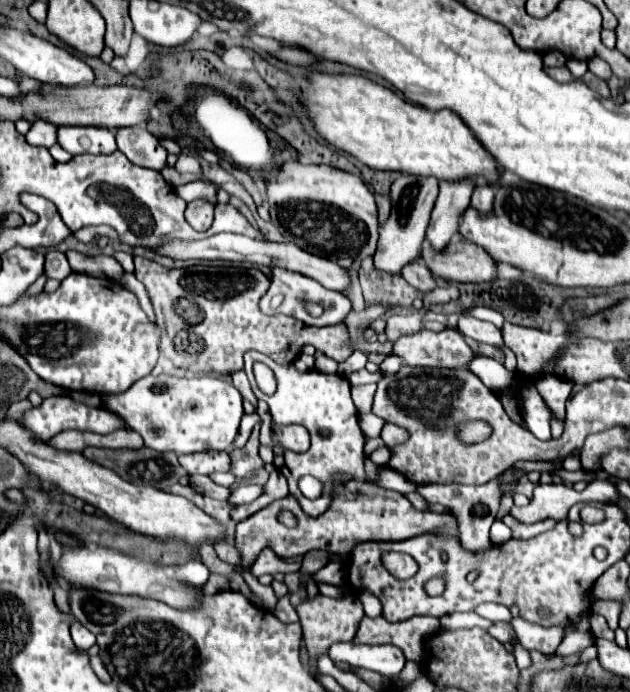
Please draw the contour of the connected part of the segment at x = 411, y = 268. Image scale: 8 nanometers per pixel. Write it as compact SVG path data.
M414 261L414 263L406 265L404 271L402 271L402 277L404 277L412 287L416 287L418 291L424 291L424 293L438 287L438 285L436 285L436 279L432 277L432 273L428 271L428 267L426 267L422 261Z

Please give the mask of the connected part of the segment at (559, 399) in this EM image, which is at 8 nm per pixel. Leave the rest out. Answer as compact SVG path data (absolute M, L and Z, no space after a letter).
M542 375L536 381L536 389L540 389L540 395L544 397L544 401L548 403L552 413L560 421L564 421L564 403L570 397L572 383L566 381L566 379L560 379L556 375Z

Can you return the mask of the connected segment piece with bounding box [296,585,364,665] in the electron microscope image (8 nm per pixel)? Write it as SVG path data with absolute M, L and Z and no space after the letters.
M342 585L342 593L346 595L342 599L316 595L314 599L302 601L296 607L296 611L300 615L300 623L302 623L302 631L304 631L304 639L306 639L306 647L308 647L312 665L316 661L316 655L318 653L326 653L332 643L336 643L336 641L352 641L356 631L358 631L358 623L364 617L364 609L362 609L360 599L358 597L348 597L348 595L352 595L348 585Z

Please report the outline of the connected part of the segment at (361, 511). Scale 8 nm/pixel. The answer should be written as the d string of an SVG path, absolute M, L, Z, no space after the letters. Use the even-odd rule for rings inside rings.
M348 481L342 483L334 491L334 501L330 509L320 517L310 517L302 511L300 503L294 495L288 495L284 499L278 499L276 503L270 503L262 511L254 513L252 517L244 519L236 527L236 547L242 553L240 567L250 567L258 557L258 553L264 547L272 547L278 557L290 559L304 555L312 549L324 549L334 555L348 555L356 543L364 541L400 541L410 539L420 533L448 529L450 533L458 535L456 519L450 513L430 513L430 511L418 511L410 505L410 501L396 491L386 491L374 483L364 481ZM280 511L290 511L296 517L296 527L286 527L278 521Z

